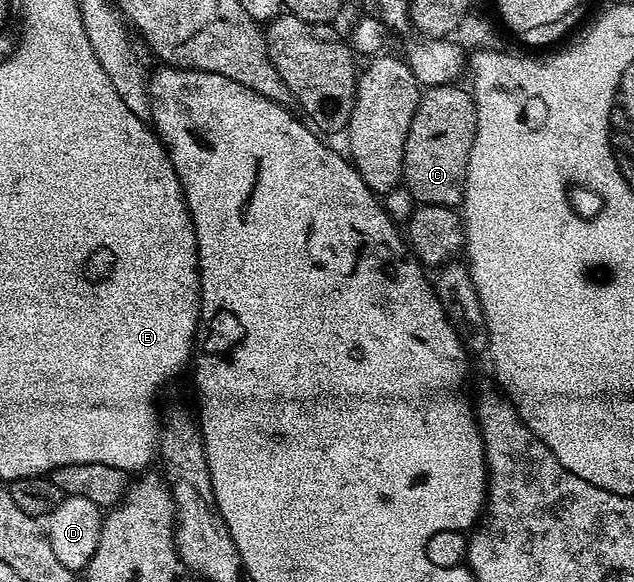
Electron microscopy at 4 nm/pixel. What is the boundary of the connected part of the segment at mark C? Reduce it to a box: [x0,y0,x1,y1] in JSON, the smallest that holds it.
[402,83,477,208]

